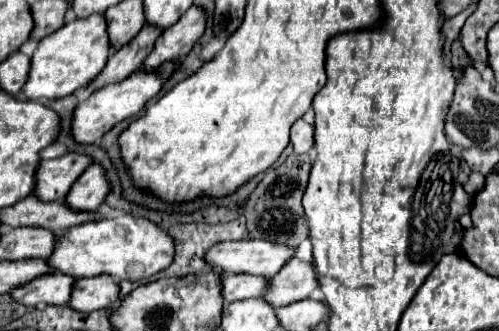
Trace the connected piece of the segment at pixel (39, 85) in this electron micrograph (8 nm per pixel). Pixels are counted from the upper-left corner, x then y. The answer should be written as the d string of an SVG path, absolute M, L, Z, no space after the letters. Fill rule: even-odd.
M89 16L89 20L73 18L37 44L37 50L31 56L29 78L21 88L21 94L27 100L69 96L77 88L87 86L103 70L107 58L109 38L105 32L105 18L103 16Z

